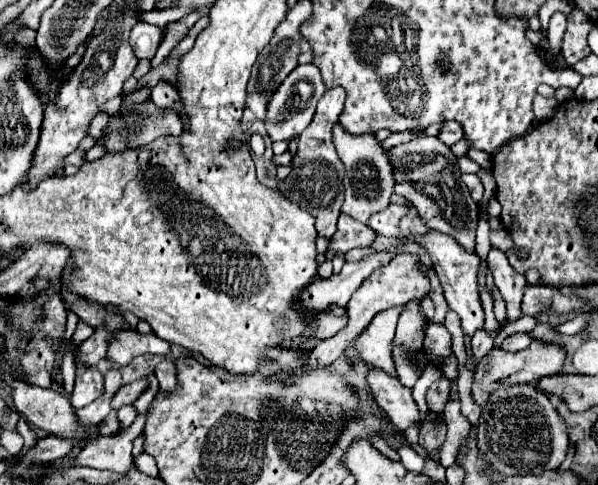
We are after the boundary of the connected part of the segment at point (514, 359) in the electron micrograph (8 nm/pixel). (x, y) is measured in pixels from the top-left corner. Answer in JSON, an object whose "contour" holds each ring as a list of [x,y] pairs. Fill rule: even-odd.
{"contour":[[[533,341],[527,349],[517,351],[517,353],[507,353],[501,349],[489,351],[481,363],[477,365],[479,369],[475,371],[475,383],[473,383],[473,397],[479,405],[483,405],[493,389],[497,389],[497,381],[505,383],[537,383],[539,379],[547,375],[559,375],[563,371],[567,351],[563,345],[555,343],[545,343],[545,341]]]}

